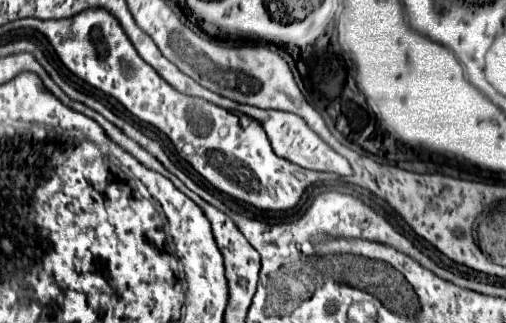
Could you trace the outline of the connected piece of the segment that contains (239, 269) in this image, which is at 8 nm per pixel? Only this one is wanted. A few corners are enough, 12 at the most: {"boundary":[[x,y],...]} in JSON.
{"boundary":[[192,190],[224,254],[228,280],[258,280],[260,254],[238,226]]}

